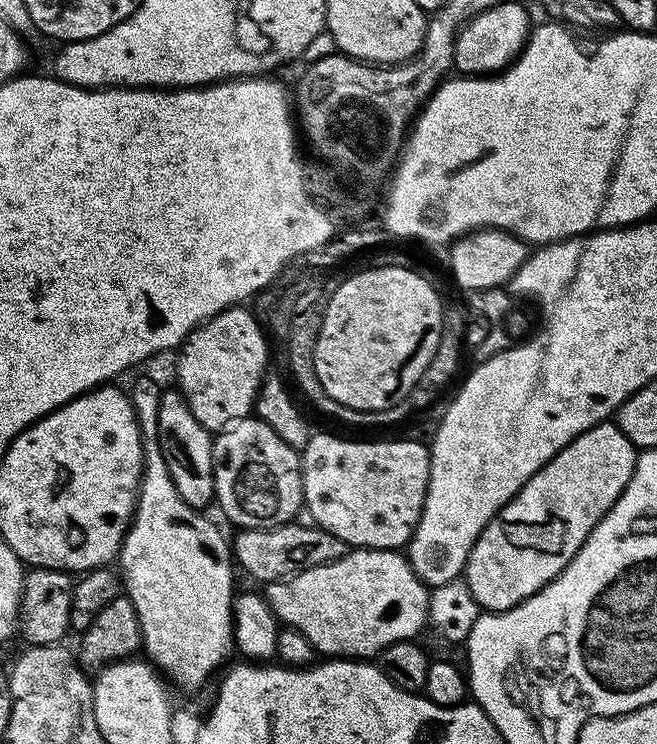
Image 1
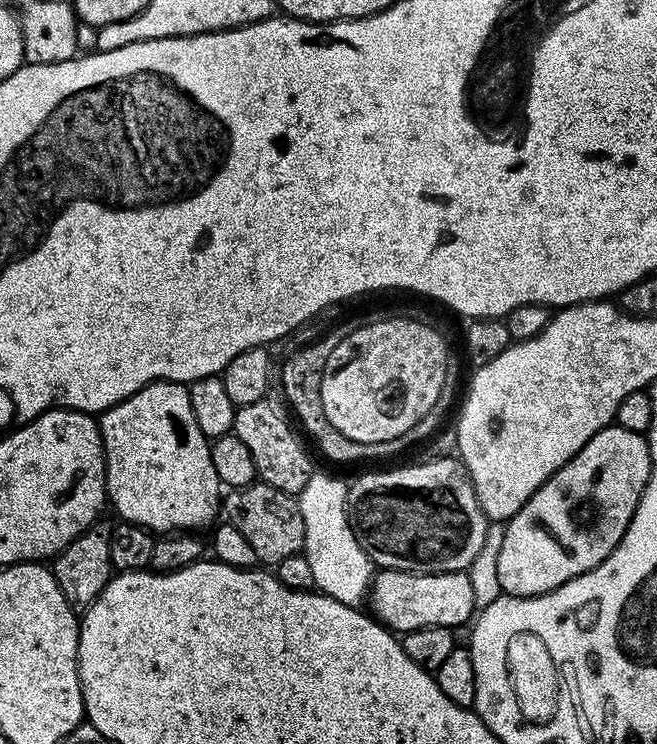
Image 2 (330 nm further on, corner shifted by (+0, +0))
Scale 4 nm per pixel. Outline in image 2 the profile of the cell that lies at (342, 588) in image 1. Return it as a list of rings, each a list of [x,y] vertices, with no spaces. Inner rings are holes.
[[[385,568],[375,573],[370,585],[370,604],[371,600],[371,615],[396,634],[418,630],[422,626],[452,629],[471,621],[477,611],[467,571],[400,572],[397,568]]]

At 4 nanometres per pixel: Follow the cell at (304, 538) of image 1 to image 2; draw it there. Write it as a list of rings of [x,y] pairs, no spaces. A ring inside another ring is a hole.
[[[253,482],[246,488],[233,488],[223,497],[222,512],[228,515],[227,523],[233,524],[250,542],[261,565],[275,566],[282,558],[304,551],[306,522],[301,501],[274,486]]]

